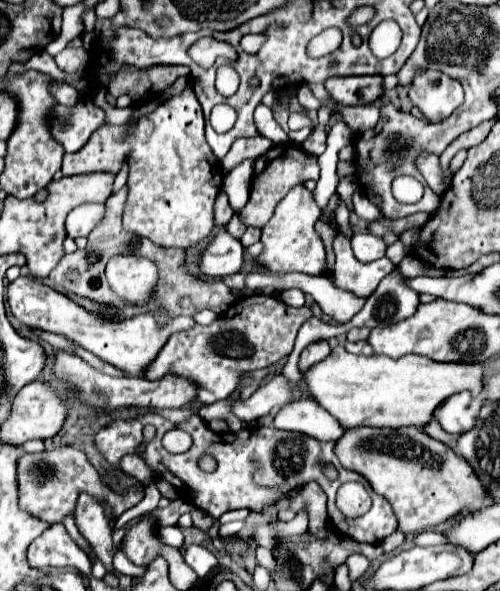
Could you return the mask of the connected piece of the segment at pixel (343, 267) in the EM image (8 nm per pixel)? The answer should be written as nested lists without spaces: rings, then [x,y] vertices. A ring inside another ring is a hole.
[[[341,234],[335,236],[333,242],[337,260],[331,268],[331,276],[335,284],[343,290],[351,290],[357,296],[369,296],[379,286],[379,282],[395,270],[395,264],[389,258],[381,258],[379,262],[363,264],[353,256],[351,242]]]

